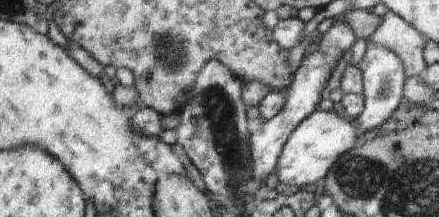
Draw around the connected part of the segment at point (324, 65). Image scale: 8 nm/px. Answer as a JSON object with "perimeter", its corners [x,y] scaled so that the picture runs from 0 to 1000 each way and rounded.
{"perimeter":[[[768,92],[733,166],[736,180],[724,198],[727,221],[688,272],[677,332],[670,341],[665,387],[649,438],[649,475],[640,516],[626,525],[617,553],[606,558],[592,599],[569,618],[574,825],[588,843],[604,834],[608,811],[626,788],[636,710],[640,710],[658,618],[699,535],[708,535],[727,498],[729,465],[733,461],[731,433],[736,433],[736,415],[745,396],[745,369],[754,359],[754,341],[759,341],[759,323],[768,304],[768,276],[793,263],[802,212],[813,184],[804,138],[800,138],[800,120],[790,101],[781,101],[781,92]]]}

